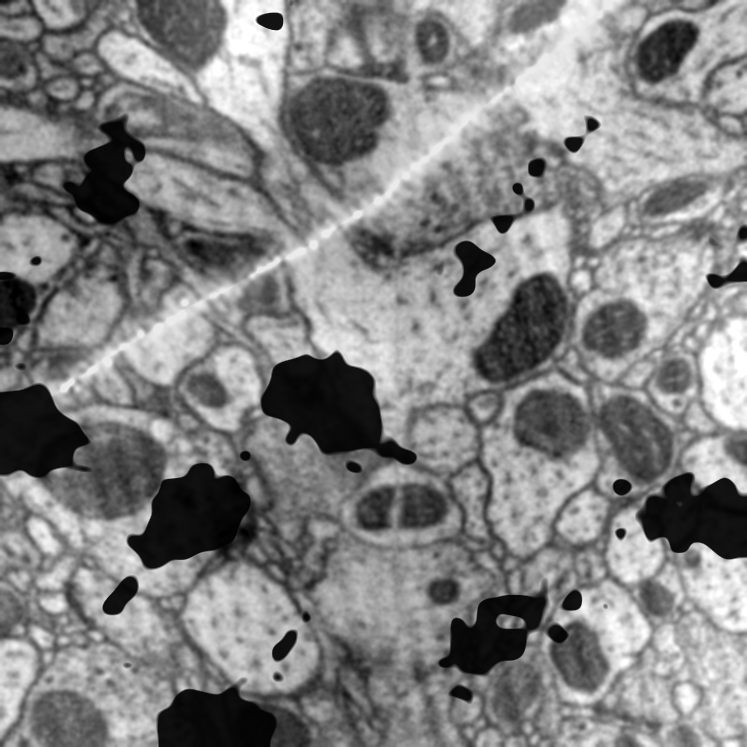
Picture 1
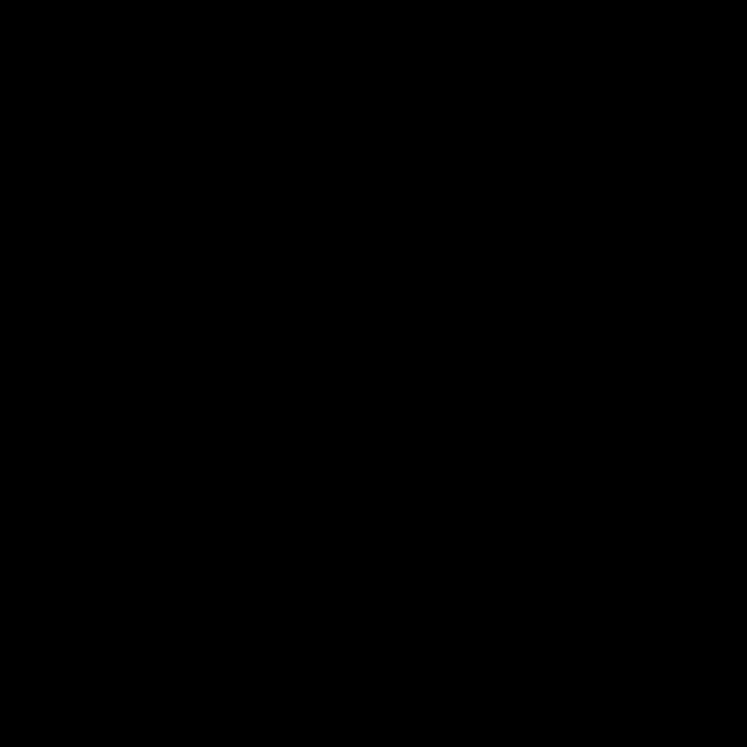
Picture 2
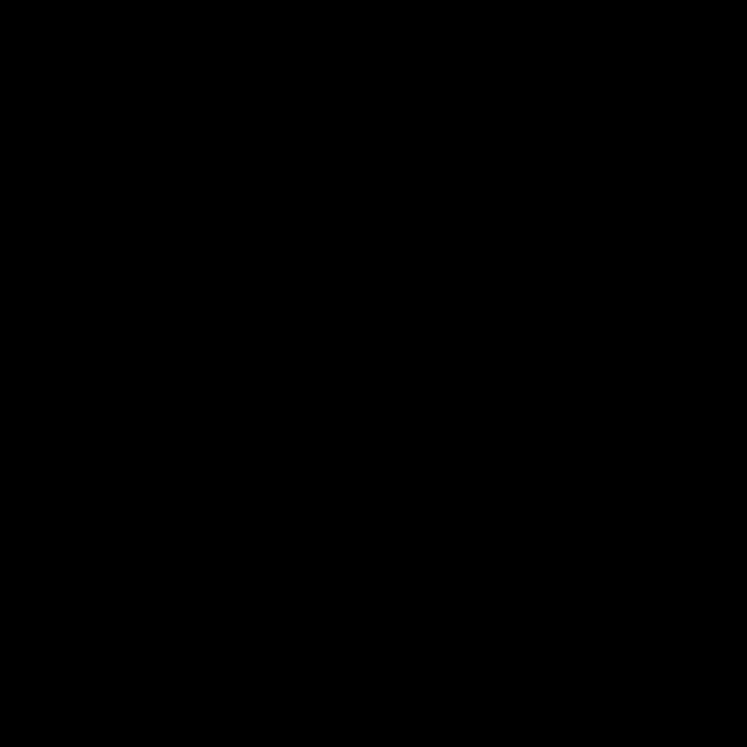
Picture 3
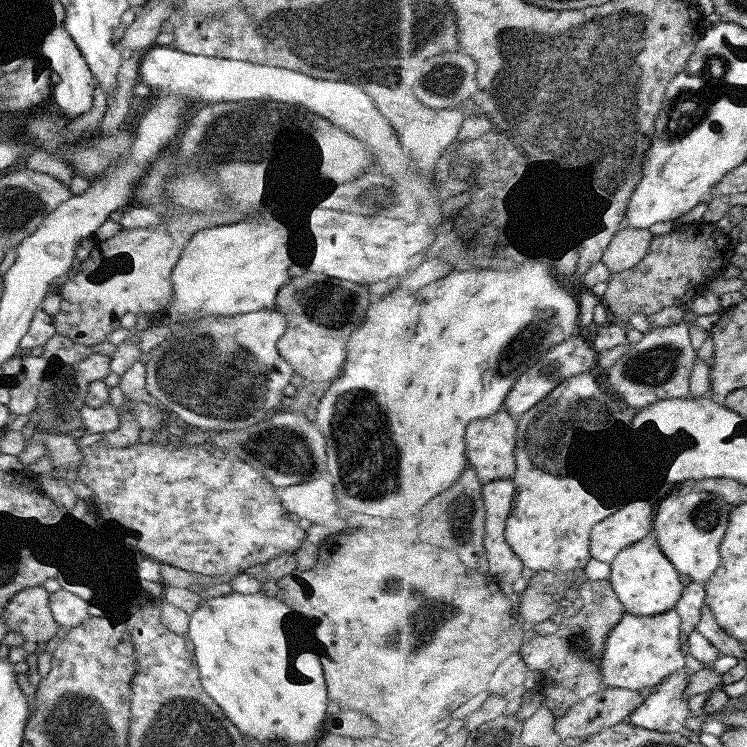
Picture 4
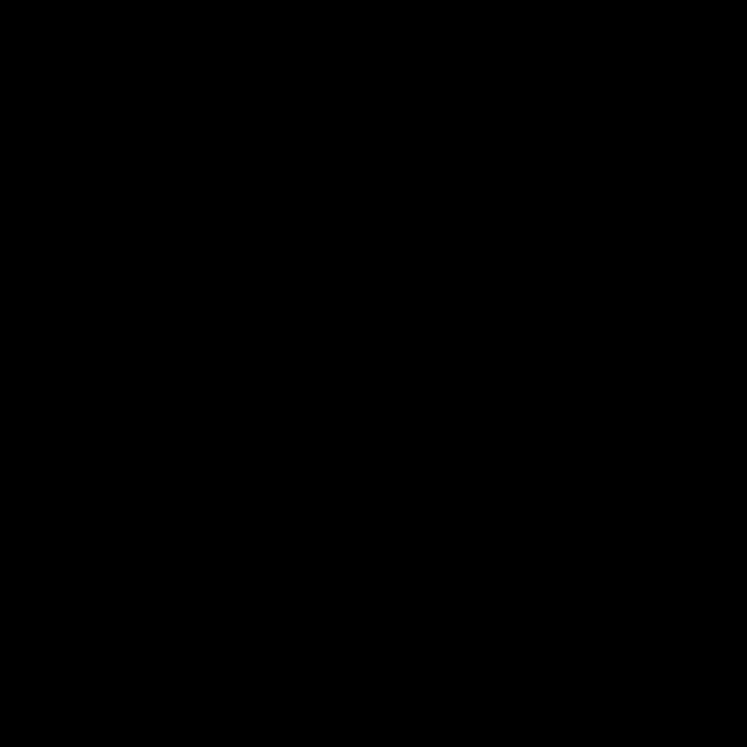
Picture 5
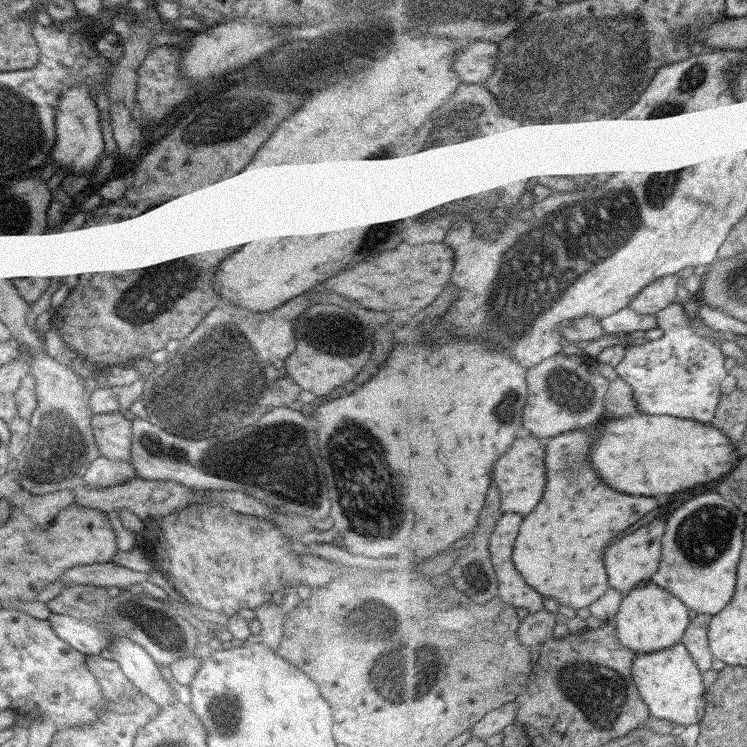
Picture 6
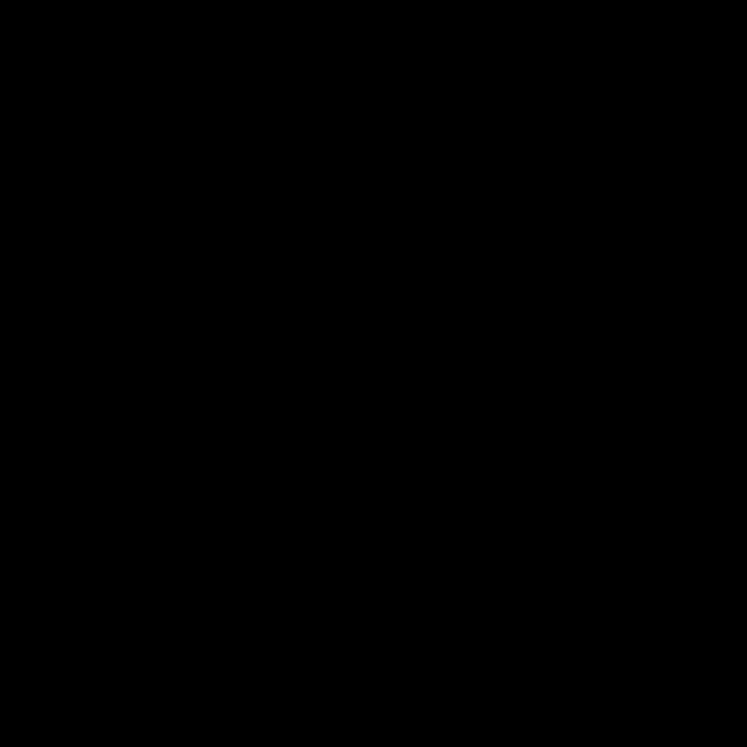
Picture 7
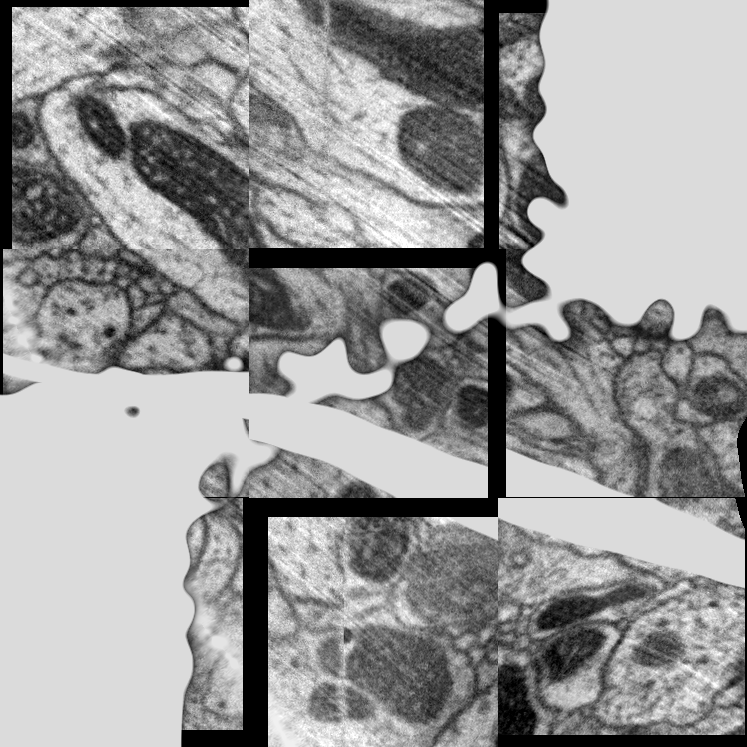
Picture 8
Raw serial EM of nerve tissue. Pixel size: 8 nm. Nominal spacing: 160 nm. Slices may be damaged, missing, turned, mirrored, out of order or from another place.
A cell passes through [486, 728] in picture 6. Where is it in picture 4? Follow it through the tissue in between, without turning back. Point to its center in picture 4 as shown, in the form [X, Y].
[511, 672]

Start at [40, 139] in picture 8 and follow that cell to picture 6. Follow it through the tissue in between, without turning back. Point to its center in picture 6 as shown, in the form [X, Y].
[742, 236]

